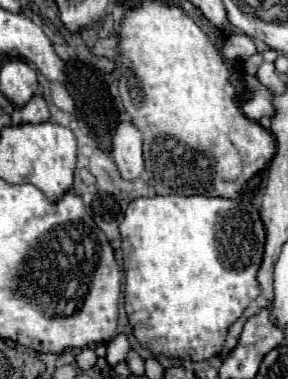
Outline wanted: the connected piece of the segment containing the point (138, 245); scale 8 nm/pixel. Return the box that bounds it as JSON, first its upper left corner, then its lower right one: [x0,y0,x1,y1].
[120,195,264,361]

